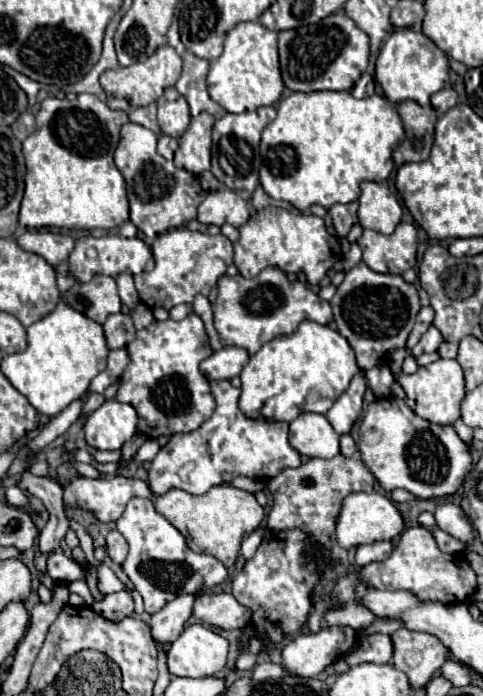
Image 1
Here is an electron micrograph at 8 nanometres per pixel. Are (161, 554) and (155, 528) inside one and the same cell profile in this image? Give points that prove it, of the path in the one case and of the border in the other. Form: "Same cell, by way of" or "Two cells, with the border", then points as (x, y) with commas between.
Same cell, by way of (155, 552)

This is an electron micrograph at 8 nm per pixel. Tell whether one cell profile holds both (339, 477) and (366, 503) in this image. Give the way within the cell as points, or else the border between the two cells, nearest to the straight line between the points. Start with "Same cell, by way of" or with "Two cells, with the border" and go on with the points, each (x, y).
Two cells, with the border (335, 536), (338, 514), (340, 514), (340, 510), (342, 509), (342, 500), (344, 500), (346, 496), (349, 496), (354, 492), (370, 493), (377, 489)

